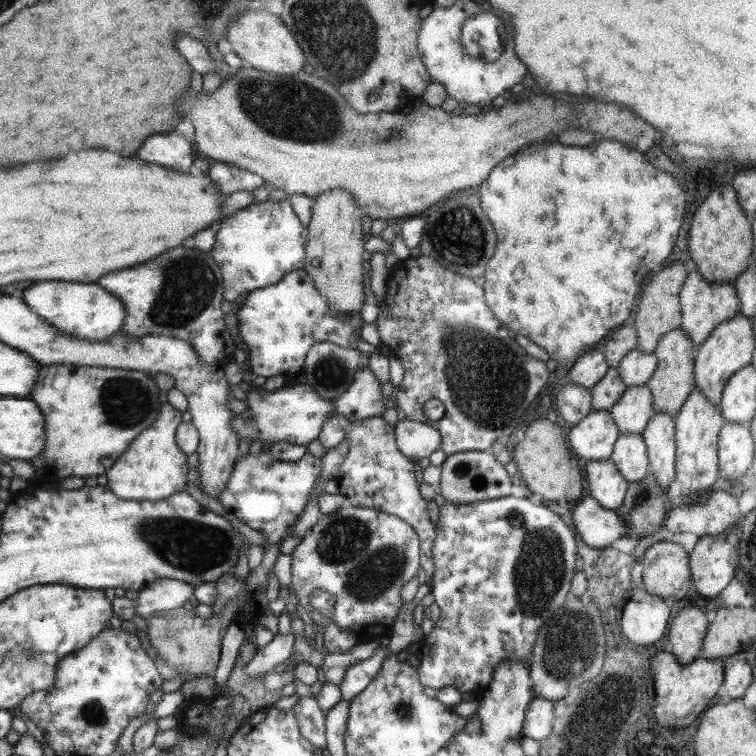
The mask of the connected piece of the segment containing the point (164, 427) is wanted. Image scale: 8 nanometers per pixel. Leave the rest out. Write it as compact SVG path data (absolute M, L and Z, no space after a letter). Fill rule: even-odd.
M168 403L160 404L158 418L134 438L127 452L123 452L123 456L119 456L119 460L113 464L111 472L105 472L107 486L115 496L123 500L158 501L185 489L185 453L174 439L181 422L181 412Z

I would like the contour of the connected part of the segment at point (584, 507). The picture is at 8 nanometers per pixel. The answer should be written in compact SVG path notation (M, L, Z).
M591 497L574 503L571 511L573 528L579 540L593 549L609 547L613 540L625 536L627 526L617 512L601 508Z

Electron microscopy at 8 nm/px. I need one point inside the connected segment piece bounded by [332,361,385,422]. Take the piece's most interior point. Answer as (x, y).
(363, 399)

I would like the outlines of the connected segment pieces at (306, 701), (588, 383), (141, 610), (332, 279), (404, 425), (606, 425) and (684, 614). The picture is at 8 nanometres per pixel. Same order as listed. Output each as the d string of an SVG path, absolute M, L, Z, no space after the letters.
M302 696L290 708L299 724L299 732L316 748L324 748L325 712L319 708L314 697Z
M592 350L579 356L568 372L571 383L590 389L603 378L608 370L609 365L603 353Z
M157 579L141 589L134 600L135 613L147 619L155 612L167 612L181 608L183 603L192 601L193 589L190 584L173 579Z
M333 189L312 200L311 216L307 224L306 267L302 270L314 281L315 288L337 312L351 314L363 306L361 284L361 208L347 192Z
M400 417L393 428L399 451L409 460L418 462L440 448L442 437L434 426Z
M591 411L570 427L567 444L570 444L571 452L585 462L607 460L614 452L614 443L619 434L609 411Z
M683 608L668 625L667 642L671 644L671 654L679 664L689 664L697 658L697 650L702 650L701 642L707 629L705 614L700 608Z

